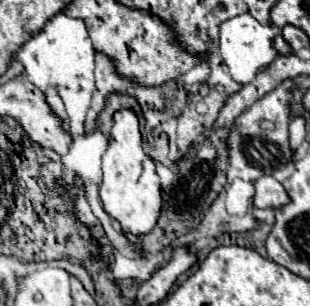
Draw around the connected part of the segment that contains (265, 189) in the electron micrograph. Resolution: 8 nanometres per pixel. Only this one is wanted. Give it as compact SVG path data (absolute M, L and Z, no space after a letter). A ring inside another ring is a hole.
M261 177L255 181L255 207L259 209L279 209L283 205L287 205L291 199L285 191L285 187L275 181L273 177Z

